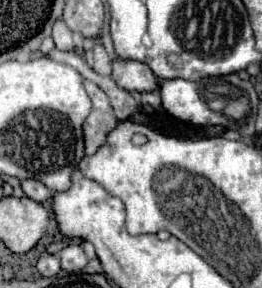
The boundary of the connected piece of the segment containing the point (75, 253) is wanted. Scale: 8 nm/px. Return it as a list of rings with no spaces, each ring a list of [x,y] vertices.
[[[69,244],[61,250],[61,268],[67,272],[81,272],[87,266],[87,256],[79,244]]]

